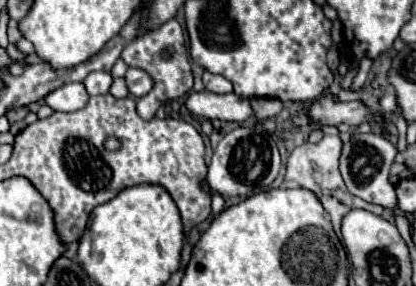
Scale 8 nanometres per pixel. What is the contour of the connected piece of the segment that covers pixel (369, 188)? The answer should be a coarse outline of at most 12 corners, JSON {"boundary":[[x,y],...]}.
{"boundary":[[355,133],[341,153],[347,189],[393,211],[397,147]]}

